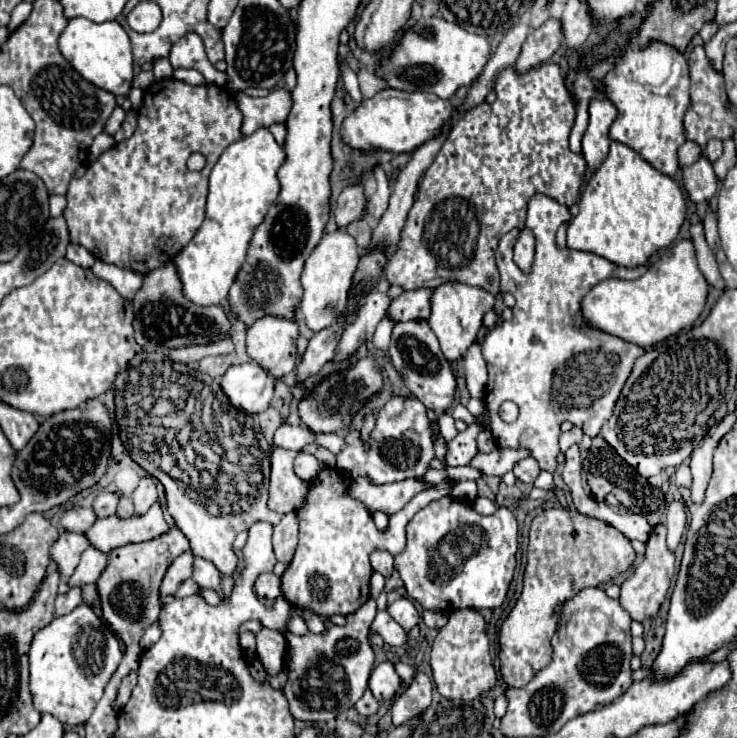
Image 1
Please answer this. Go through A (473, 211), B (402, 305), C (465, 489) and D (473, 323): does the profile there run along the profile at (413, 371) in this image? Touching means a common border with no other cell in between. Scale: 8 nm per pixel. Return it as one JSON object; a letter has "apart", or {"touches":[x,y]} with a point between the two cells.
{"A":"apart","B":{"touches":[411,320]},"C":"apart","D":{"touches":[438,342]}}

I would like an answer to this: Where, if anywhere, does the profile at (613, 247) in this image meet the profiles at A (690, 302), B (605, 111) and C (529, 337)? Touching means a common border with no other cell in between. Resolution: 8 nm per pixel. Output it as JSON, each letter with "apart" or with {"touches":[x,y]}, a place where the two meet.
{"A":{"touches":[667,247]},"B":{"touches":[604,159]},"C":{"touches":[605,258]}}

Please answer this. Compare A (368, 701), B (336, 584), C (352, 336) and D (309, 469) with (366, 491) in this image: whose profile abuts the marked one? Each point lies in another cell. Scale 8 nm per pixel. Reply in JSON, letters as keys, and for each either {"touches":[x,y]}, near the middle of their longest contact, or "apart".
{"A":"apart","B":{"touches":[356,499]},"C":"apart","D":"apart"}

